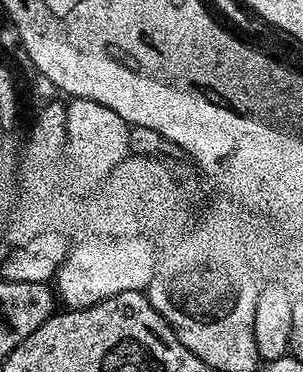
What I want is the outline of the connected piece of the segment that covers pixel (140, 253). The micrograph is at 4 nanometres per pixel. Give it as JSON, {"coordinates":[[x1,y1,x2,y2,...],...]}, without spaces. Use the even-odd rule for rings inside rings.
{"coordinates":[[84,235,69,248,62,267,56,272,54,289,68,309,85,309,102,303,122,291,147,290,156,266,157,250,147,236,94,237]]}

